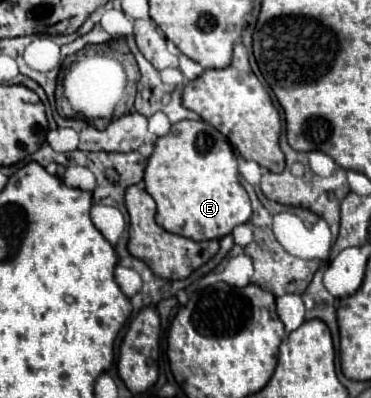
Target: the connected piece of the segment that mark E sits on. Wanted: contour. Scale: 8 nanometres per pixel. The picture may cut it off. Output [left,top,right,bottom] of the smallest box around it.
[144,120,252,240]

